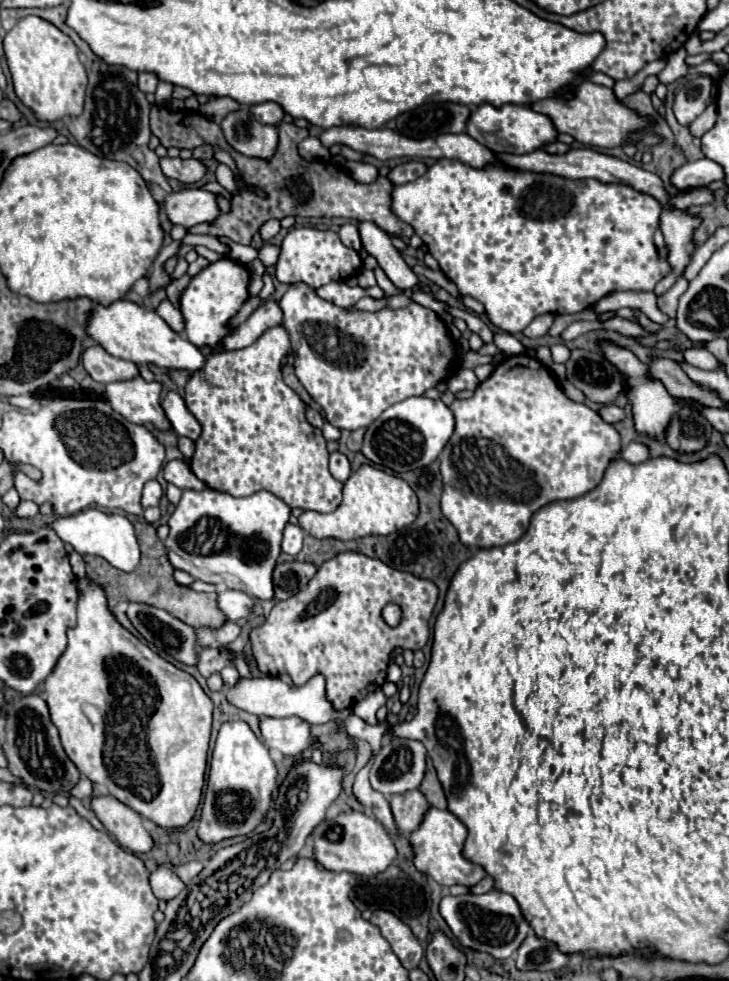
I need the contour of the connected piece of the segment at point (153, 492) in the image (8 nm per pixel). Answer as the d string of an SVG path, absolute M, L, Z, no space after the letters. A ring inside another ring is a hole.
M148 481L144 485L144 491L142 491L142 507L148 509L148 507L154 507L160 503L160 497L162 497L162 487L158 481Z

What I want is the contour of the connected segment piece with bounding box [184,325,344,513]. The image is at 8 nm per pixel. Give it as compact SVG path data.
M278 325L264 331L250 347L212 353L204 369L200 369L200 373L194 373L190 377L190 381L186 383L184 401L190 413L202 425L202 435L196 441L196 453L192 457L190 469L210 489L216 491L224 489L234 497L246 497L256 491L270 491L290 507L300 507L304 511L312 509L320 513L332 513L342 501L344 483L332 477L328 465L326 467L312 465L312 469L308 467L308 471L302 471L302 475L298 475L300 479L296 483L298 457L316 457L316 459L326 459L328 463L330 453L326 449L326 439L322 431L306 419L308 405L282 379L282 359L288 349L290 349L288 333L284 331L284 327Z

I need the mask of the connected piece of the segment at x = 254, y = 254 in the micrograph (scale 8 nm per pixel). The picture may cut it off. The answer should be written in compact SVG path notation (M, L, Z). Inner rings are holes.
M219 237L218 240L231 248L229 255L230 259L240 264L246 265L247 263L258 257L258 251L250 245L245 246L234 243L233 241L230 241L230 239L228 239L227 237Z

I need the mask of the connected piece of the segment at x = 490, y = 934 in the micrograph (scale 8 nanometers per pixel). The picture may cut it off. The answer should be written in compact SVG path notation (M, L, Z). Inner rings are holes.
M496 889L484 895L444 895L440 901L440 915L448 923L454 937L468 949L490 953L496 959L508 959L524 941L530 931L528 921L522 917L516 899Z

